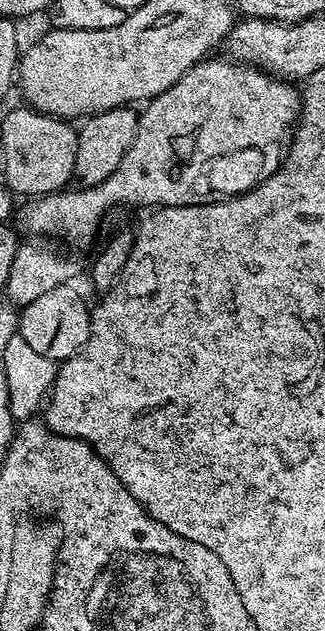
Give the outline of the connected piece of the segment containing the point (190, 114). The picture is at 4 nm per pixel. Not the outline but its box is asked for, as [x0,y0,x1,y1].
[17,57,301,249]

